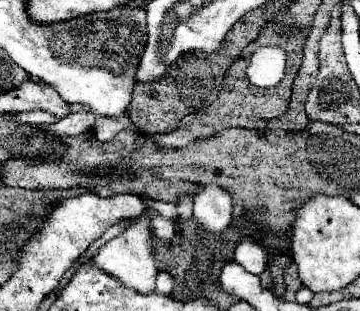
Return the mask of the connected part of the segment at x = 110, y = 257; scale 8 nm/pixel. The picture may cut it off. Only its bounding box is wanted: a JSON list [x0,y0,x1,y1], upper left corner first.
[92,215,158,293]

